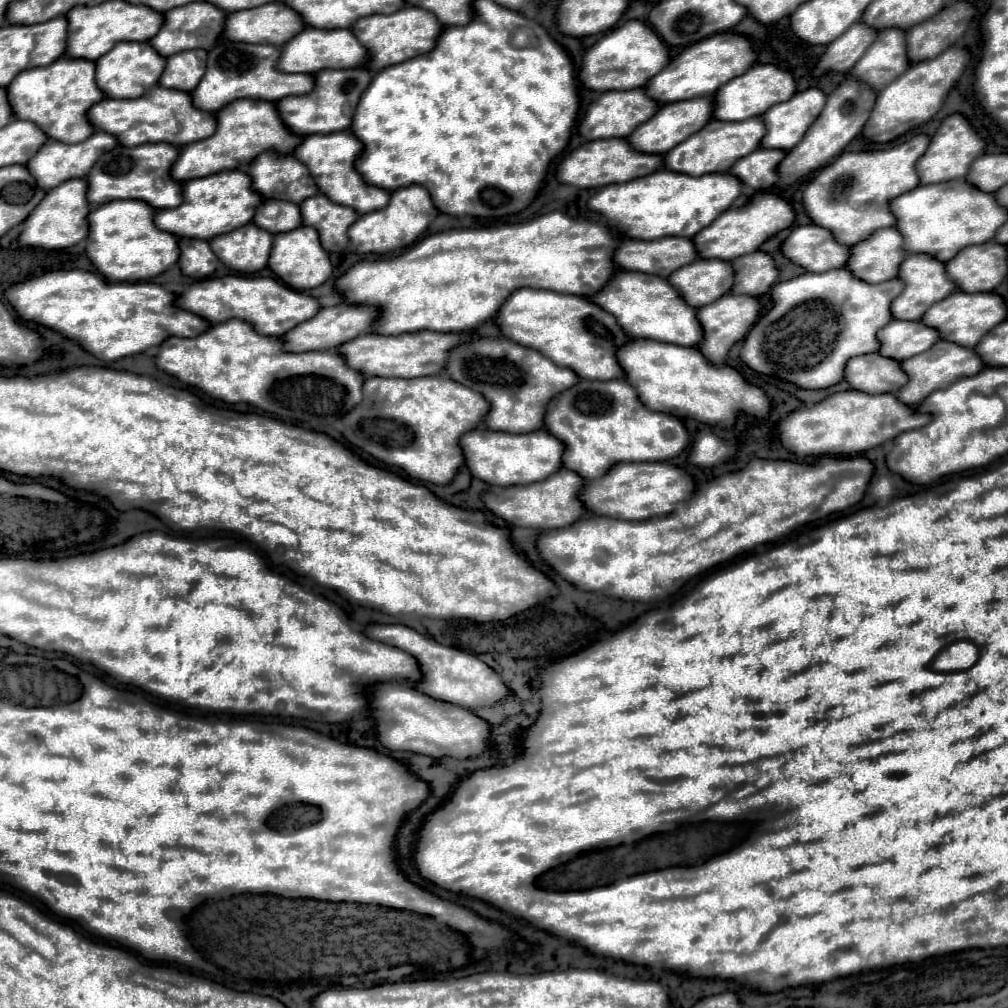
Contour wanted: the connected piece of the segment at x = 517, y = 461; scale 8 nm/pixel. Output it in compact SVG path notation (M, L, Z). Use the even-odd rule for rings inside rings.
M477 427L475 431L463 435L461 447L469 471L495 487L531 485L533 481L543 481L549 477L549 473L557 473L557 469L561 469L561 453L565 453L565 445L561 445L561 441L557 441L557 437L545 429L539 429L537 433L513 435Z

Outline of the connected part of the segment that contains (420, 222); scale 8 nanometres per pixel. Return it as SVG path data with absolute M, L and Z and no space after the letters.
M409 185L405 189L397 189L391 193L391 201L385 209L361 215L349 227L349 241L359 253L375 253L375 255L389 255L403 247L415 243L433 223L437 217L437 209L429 197L429 193L421 185Z

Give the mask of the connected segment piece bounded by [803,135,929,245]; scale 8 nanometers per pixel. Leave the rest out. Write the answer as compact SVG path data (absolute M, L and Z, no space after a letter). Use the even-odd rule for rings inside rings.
M915 135L903 143L897 143L893 147L885 147L879 151L859 151L859 153L843 153L839 155L831 165L823 167L815 179L807 185L803 193L803 203L813 219L815 225L821 225L829 231L833 231L835 239L843 245L857 245L865 241L865 237L871 237L877 229L893 227L893 213L885 209L885 201L889 197L897 197L897 193L907 193L909 189L915 189L919 185L917 181L917 157L925 153L925 145L929 145L927 135Z

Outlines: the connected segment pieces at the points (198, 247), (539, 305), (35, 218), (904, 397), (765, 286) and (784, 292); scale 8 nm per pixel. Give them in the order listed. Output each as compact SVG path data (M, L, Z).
M179 239L181 271L191 279L205 279L215 273L219 263L217 255L211 251L209 241L193 241L193 239Z
M517 289L517 293L511 293L499 309L495 323L503 337L541 351L555 365L573 369L581 379L625 379L625 371L617 361L617 351L633 337L617 325L617 319L611 313L605 313L587 297L549 293L543 289Z
M69 179L55 189L49 189L37 209L25 219L19 243L41 249L73 247L85 239L85 213L89 213L89 209L91 205L85 201L85 179Z
M937 341L925 353L919 353L915 357L905 359L903 369L909 375L909 383L897 391L897 397L907 405L919 405L933 391L945 389L945 387L949 387L949 383L953 383L953 381L957 381L961 377L977 375L981 369L985 369L985 363L983 363L981 355L975 349L965 349L963 345L951 343L951 341Z
M753 251L731 261L735 269L735 295L765 295L777 281L779 269L767 251Z
M831 269L825 273L803 273L791 281L777 283L773 287L775 305L761 315L761 319L749 331L741 349L741 359L755 371L765 375L777 375L803 389L825 389L845 379L845 365L851 357L875 353L881 347L877 333L893 321L891 303L903 293L905 281L891 279L871 285L855 277L849 269Z

